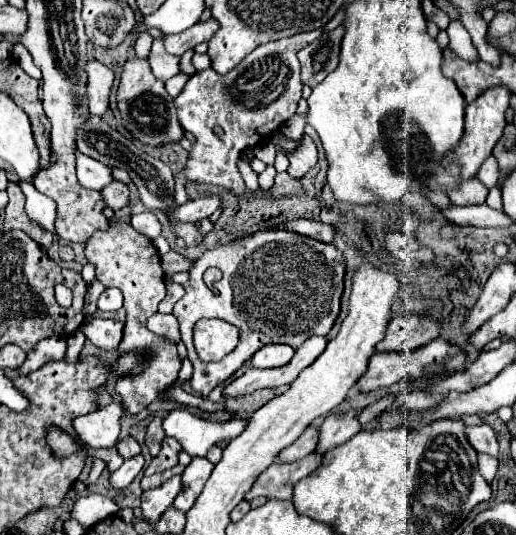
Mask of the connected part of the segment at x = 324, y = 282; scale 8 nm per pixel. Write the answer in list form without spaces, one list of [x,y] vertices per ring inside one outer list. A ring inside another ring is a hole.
[[[266,230],[266,232],[256,232],[242,242],[230,242],[224,246],[216,246],[214,250],[204,252],[196,264],[190,268],[190,280],[184,286],[186,294],[176,302],[174,306],[174,316],[180,322],[180,336],[188,348],[188,358],[194,366],[190,386],[196,390],[200,396],[208,396],[218,384],[226,382],[246,360],[254,356],[254,352],[266,344],[288,344],[292,348],[302,346],[310,336],[326,336],[340,312],[340,296],[344,292],[344,262],[342,254],[334,244],[324,244],[314,238],[296,234],[296,232],[286,232],[286,230]],[[216,266],[222,270],[222,288],[220,294],[216,296],[202,280],[204,272]],[[200,318],[224,318],[230,320],[240,330],[240,344],[224,356],[216,364],[206,364],[198,358],[192,342],[192,328]]]

